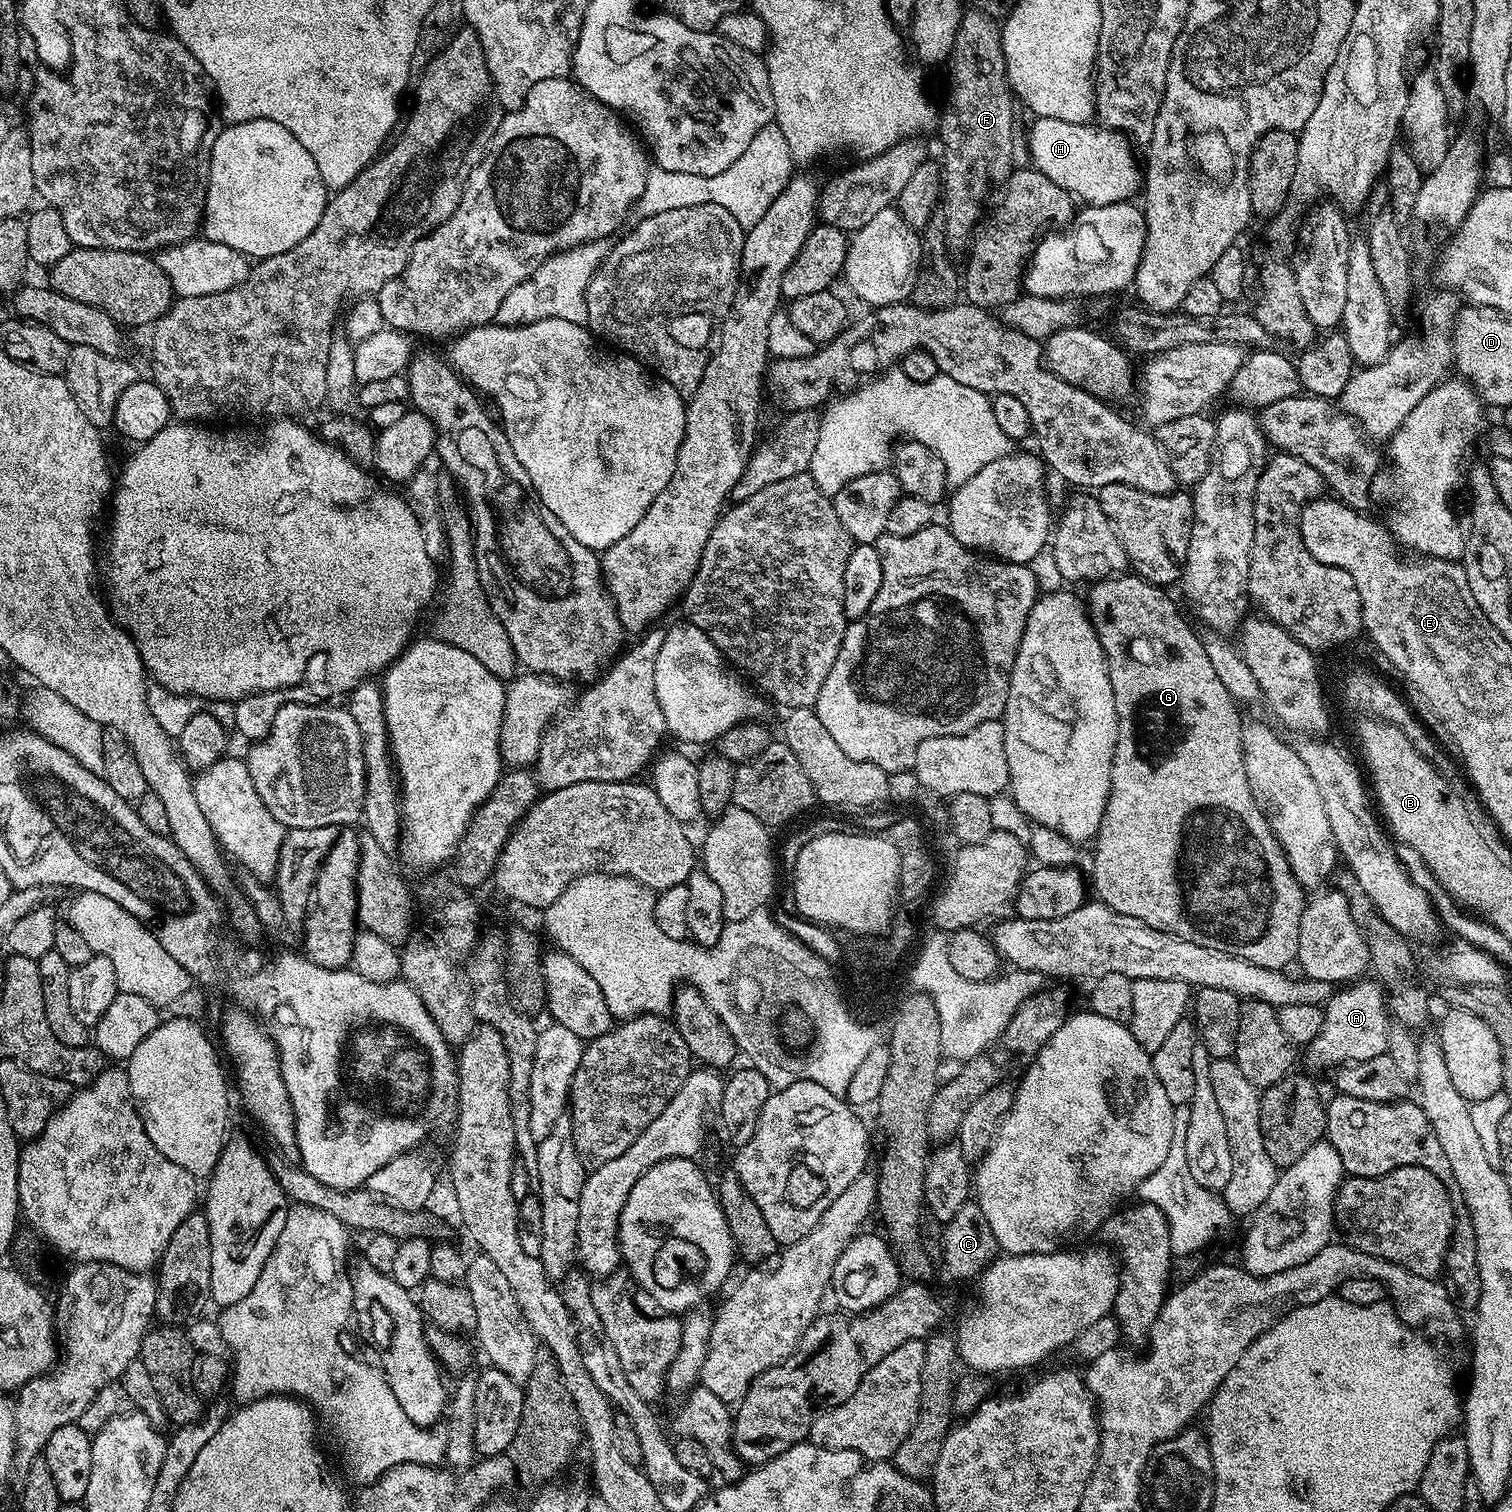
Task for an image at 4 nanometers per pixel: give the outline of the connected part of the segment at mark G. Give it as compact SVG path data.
M1117 574L1106 580L1095 581L1091 585L1086 599L1086 611L1092 621L1098 642L1108 660L1110 686L1114 690L1114 702L1118 714L1118 742L1114 746L1112 759L1112 789L1108 795L1108 805L1100 828L1094 837L1096 853L1092 856L1092 884L1101 901L1110 905L1118 914L1130 914L1130 918L1142 918L1146 926L1186 938L1186 942L1198 942L1214 950L1229 952L1241 956L1257 966L1275 969L1287 969L1288 963L1296 960L1298 950L1298 930L1302 922L1306 903L1305 889L1294 878L1290 862L1282 850L1276 835L1268 825L1268 817L1257 804L1246 778L1246 762L1242 750L1242 719L1237 700L1222 686L1217 671L1210 664L1210 657L1204 649L1204 640L1196 637L1196 632L1184 621L1176 604L1167 596L1159 584L1151 584L1135 574Z

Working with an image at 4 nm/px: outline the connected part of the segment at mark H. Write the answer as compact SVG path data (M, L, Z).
M1045 116L1037 117L1032 123L1034 124L1028 134L1031 165L1046 175L1050 182L1057 183L1079 201L1081 199L1081 203L1089 207L1112 205L1118 201L1129 201L1133 197L1131 195L1141 189L1142 170L1132 152L1133 145L1124 133L1090 122L1086 124L1068 123L1063 122L1062 119L1046 118Z

